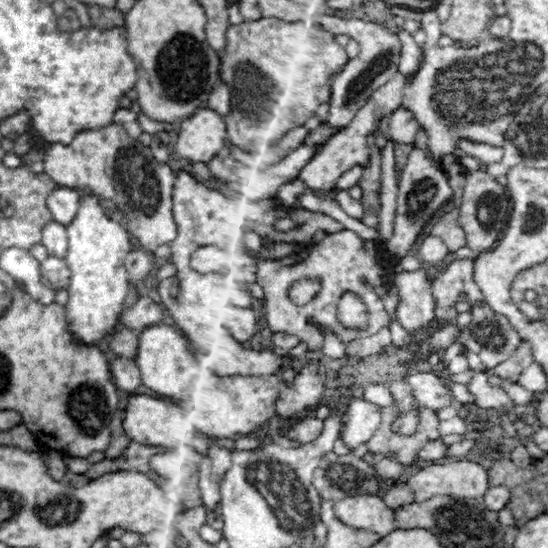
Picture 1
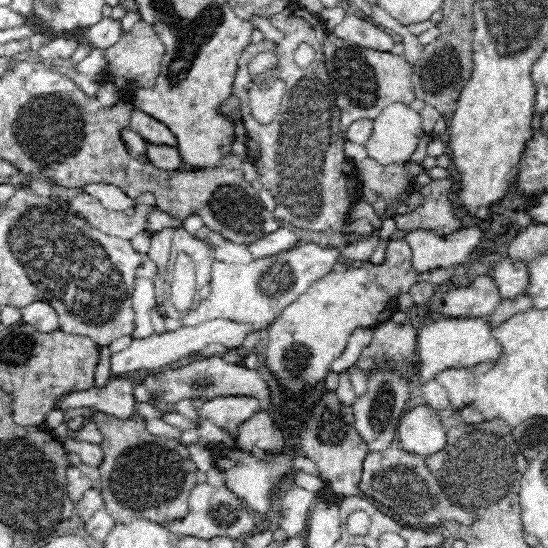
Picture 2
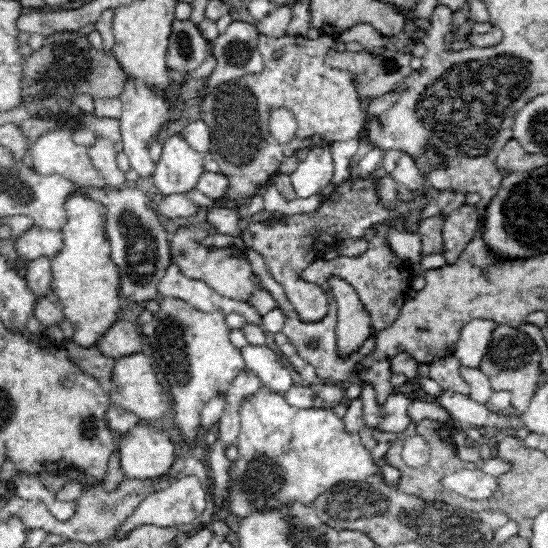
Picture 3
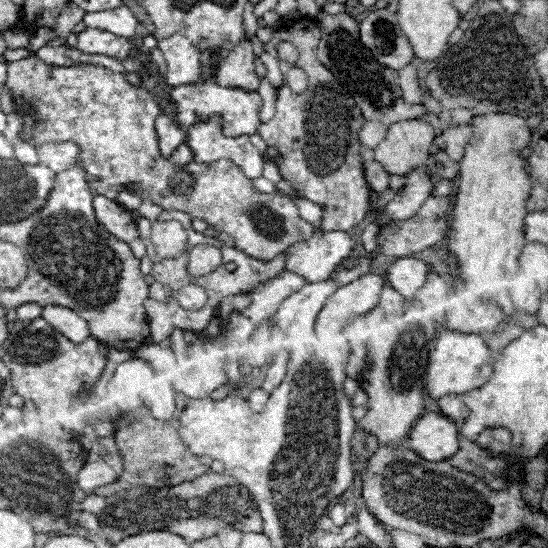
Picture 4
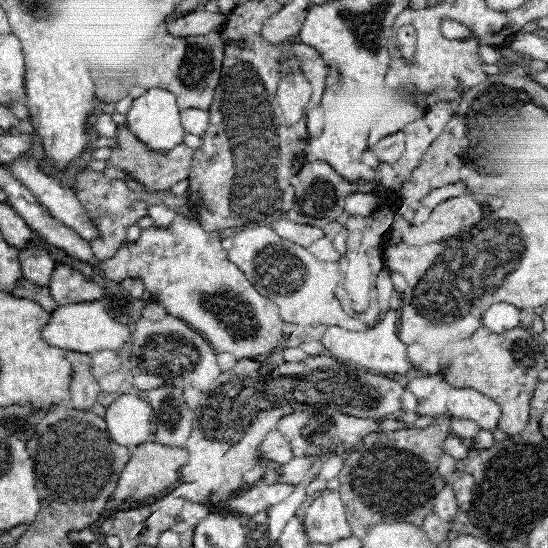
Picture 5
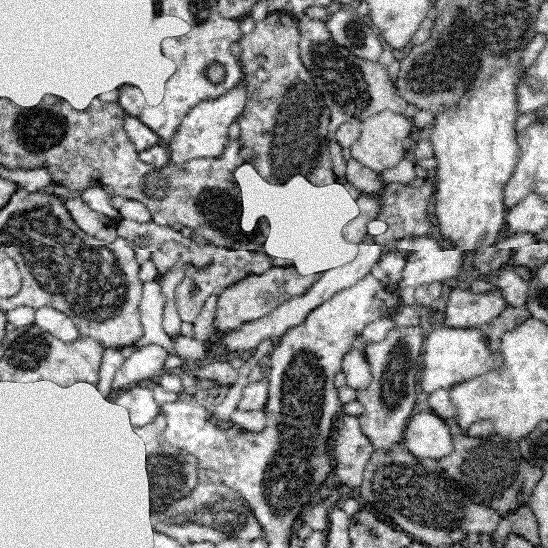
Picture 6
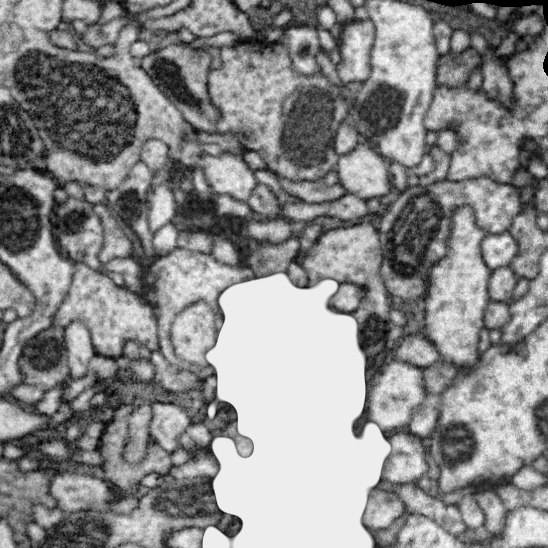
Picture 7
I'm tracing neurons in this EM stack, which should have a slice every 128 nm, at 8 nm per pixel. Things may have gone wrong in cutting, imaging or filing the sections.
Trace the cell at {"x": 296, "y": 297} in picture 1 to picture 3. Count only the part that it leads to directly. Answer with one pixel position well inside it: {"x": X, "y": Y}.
{"x": 288, "y": 245}

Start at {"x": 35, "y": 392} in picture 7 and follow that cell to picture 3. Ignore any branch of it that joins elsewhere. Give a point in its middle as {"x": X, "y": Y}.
{"x": 501, "y": 400}

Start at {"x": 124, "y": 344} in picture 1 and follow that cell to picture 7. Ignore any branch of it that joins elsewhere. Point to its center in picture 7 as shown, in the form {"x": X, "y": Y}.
{"x": 437, "y": 378}

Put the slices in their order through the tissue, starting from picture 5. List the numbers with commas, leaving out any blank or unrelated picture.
5, 2, 6, 4, 3, 7, 1

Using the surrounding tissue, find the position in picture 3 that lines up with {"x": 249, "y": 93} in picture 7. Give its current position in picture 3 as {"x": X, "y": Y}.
{"x": 298, "y": 93}

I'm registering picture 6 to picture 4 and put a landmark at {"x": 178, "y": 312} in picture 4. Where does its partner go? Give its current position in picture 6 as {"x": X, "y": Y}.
{"x": 175, "y": 316}

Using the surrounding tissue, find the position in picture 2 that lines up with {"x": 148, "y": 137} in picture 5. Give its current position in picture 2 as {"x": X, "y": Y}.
{"x": 406, "y": 144}

